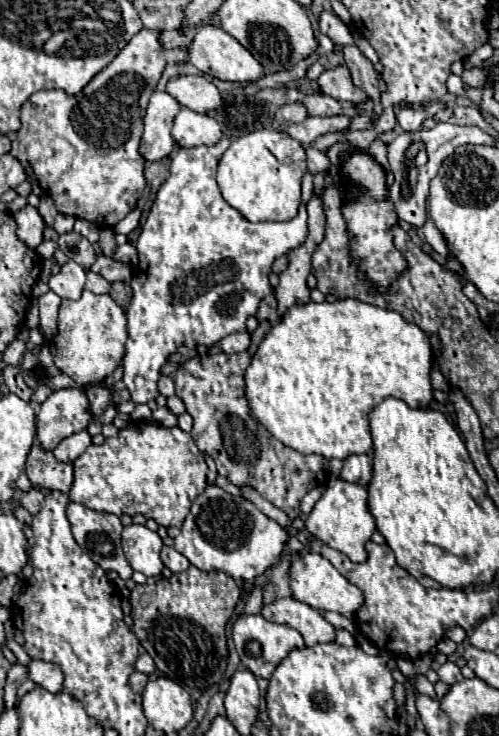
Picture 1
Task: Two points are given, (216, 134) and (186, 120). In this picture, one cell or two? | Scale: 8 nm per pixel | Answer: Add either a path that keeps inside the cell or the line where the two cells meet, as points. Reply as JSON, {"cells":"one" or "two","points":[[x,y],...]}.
{"cells":"one","points":[[200,130]]}

